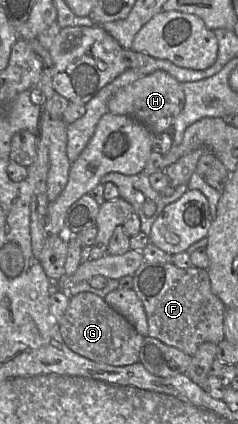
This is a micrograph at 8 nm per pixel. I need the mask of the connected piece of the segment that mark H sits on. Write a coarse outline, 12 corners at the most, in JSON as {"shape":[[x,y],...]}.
{"shape":[[157,70],[118,89],[108,111],[155,135],[185,105],[182,84]]}

